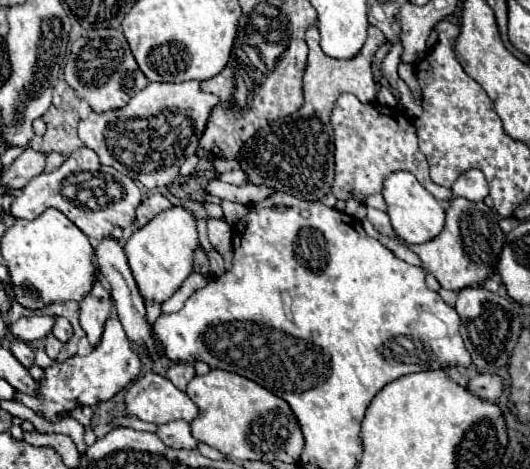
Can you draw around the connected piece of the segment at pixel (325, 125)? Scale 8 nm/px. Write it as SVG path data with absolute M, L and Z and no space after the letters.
M310 26L306 30L306 44L308 44L308 64L306 64L306 72L304 72L304 106L300 110L296 110L292 116L280 118L276 122L272 122L270 126L262 128L256 136L252 136L238 152L236 160L240 162L240 170L246 174L246 182L248 184L258 184L258 186L266 186L274 192L286 192L294 198L300 200L308 200L308 202L322 202L326 194L332 192L332 184L334 184L334 164L332 164L332 126L330 126L330 112L332 106L336 102L336 98L344 92L356 94L356 98L360 102L372 102L376 98L376 84L374 84L374 76L372 76L372 58L374 52L378 50L378 46L386 40L384 34L376 28L370 26L368 28L368 38L362 46L362 50L358 52L356 58L350 60L336 60L336 58L328 58L322 54L320 46L318 46L318 28Z

